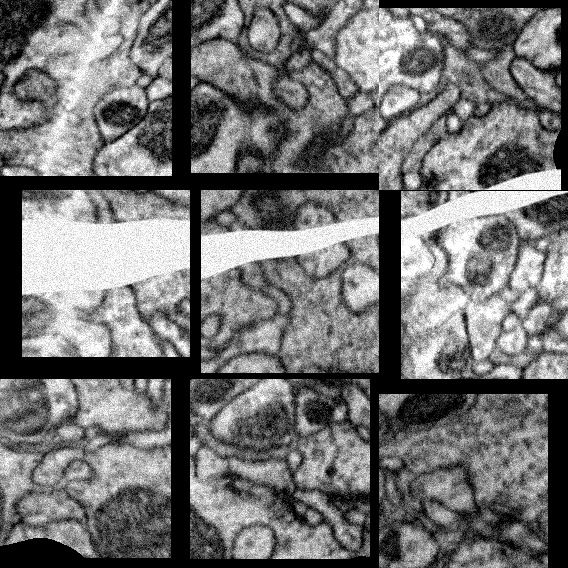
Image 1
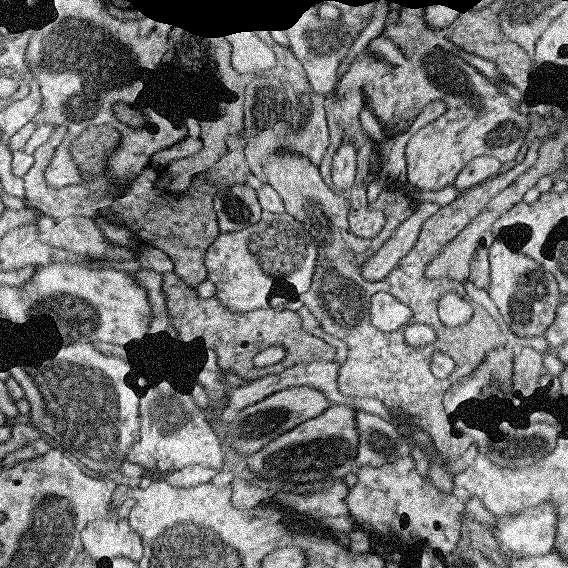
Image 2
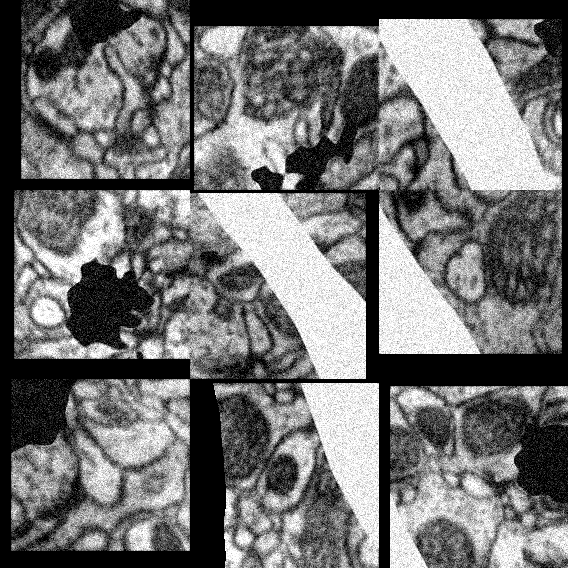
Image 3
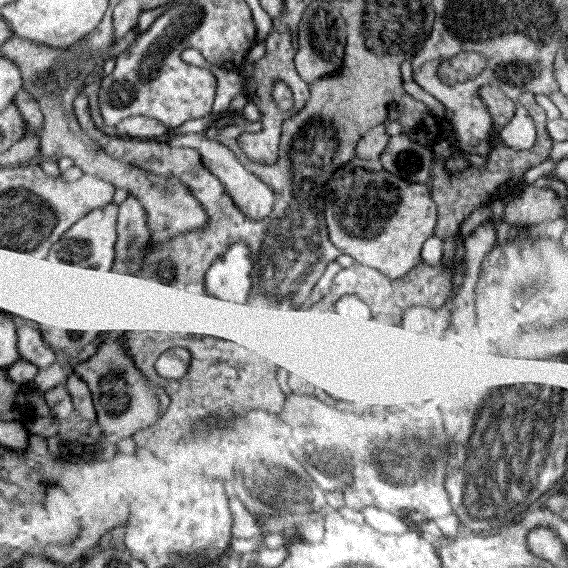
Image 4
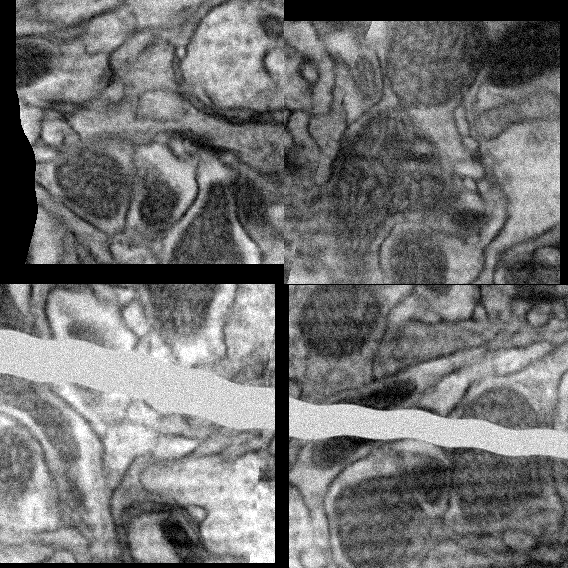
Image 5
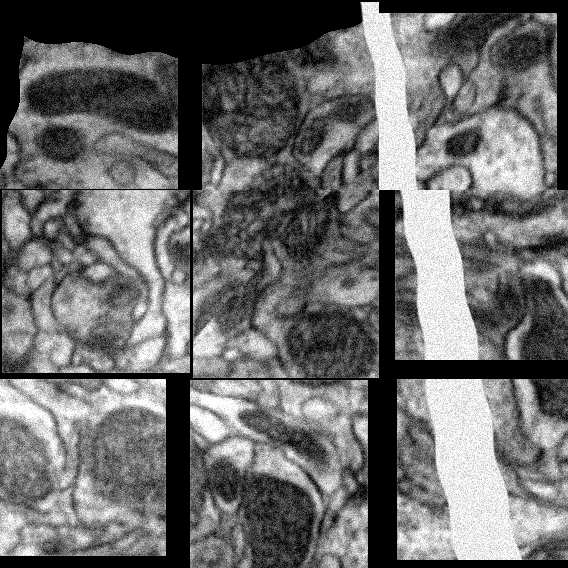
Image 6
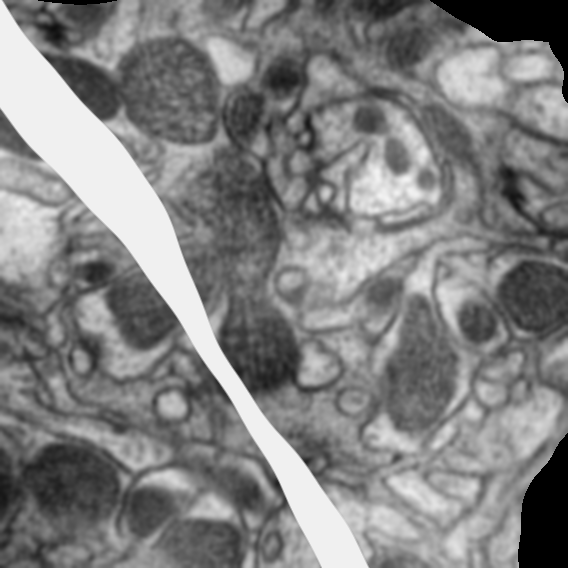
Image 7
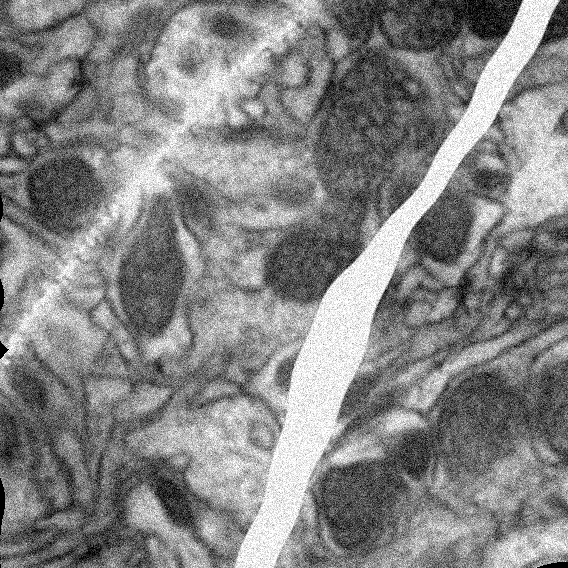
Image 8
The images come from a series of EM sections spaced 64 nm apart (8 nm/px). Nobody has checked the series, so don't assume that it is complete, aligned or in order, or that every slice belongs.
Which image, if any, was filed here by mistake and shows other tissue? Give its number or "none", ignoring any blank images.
none

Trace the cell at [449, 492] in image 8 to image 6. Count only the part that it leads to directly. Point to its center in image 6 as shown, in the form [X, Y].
[136, 479]

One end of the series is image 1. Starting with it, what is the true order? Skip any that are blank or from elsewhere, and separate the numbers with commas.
1, 2, 4, 3, 7, 8, 5, 6

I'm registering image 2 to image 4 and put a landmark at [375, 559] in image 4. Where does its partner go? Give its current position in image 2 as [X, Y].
[182, 520]

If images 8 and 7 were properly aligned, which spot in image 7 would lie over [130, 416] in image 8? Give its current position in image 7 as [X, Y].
[429, 504]

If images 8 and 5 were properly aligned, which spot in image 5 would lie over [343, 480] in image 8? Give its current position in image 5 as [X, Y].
[354, 497]

